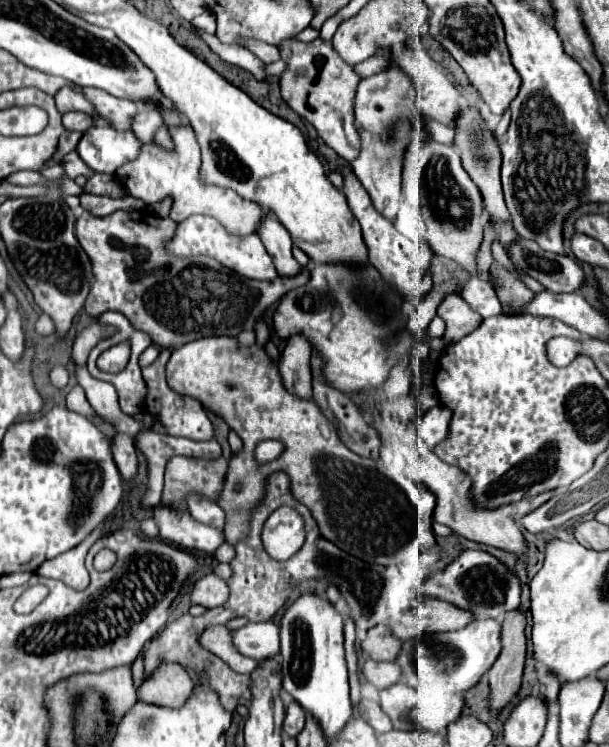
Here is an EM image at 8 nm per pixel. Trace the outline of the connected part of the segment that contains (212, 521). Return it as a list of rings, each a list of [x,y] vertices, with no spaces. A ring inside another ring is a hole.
[[[190,495],[188,499],[188,509],[190,509],[190,515],[204,523],[204,525],[212,525],[216,529],[224,529],[224,511],[220,509],[220,505],[212,503],[212,501],[206,501],[206,499],[200,499],[198,495]]]

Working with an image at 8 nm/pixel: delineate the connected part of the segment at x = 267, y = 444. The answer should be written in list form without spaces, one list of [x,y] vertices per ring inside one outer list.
[[[262,441],[262,443],[256,447],[256,461],[258,461],[258,463],[272,461],[272,459],[276,459],[282,451],[284,451],[284,445],[282,445],[280,441]]]

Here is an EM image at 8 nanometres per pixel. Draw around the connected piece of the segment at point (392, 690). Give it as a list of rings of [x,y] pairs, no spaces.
[[[402,681],[380,691],[380,707],[390,717],[394,729],[412,731],[416,729],[412,709],[416,707],[416,689]]]

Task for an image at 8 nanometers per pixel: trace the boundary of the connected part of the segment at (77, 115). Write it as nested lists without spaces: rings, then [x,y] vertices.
[[[72,111],[72,113],[64,113],[62,115],[62,123],[66,129],[70,131],[86,131],[92,127],[92,119],[86,113],[80,111]]]

